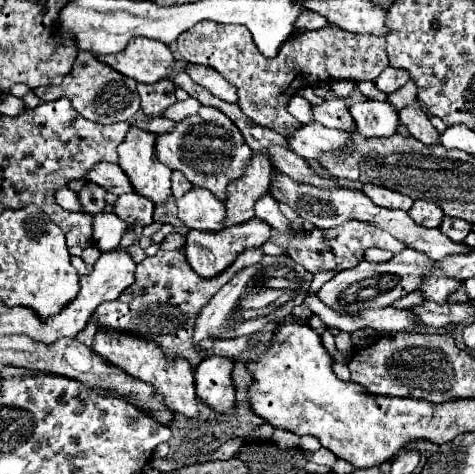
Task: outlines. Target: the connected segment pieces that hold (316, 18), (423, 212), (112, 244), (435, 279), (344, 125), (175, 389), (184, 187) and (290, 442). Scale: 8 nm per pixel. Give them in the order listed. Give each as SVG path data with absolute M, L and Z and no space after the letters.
M307 10L307 12L303 12L303 14L295 21L295 29L297 28L300 31L304 31L304 29L311 31L322 28L328 24L325 17Z
M415 200L415 204L409 210L409 216L425 228L437 228L441 224L443 210L437 204L431 204L427 200Z
M97 212L93 218L93 240L99 250L115 250L127 232L129 224L121 220L115 212Z
M431 272L431 274L427 274L429 278L425 278L425 282L421 284L421 292L423 292L423 296L427 298L427 300L433 300L433 302L439 302L439 304L443 304L445 300L447 300L447 296L451 294L451 292L455 292L457 288L459 288L459 280L455 280L455 278L447 278L447 276L443 276L441 272Z
M333 98L331 102L325 100L323 104L313 106L313 116L317 122L325 124L327 128L337 128L337 130L347 130L347 132L355 128L349 108L341 98Z
M97 332L93 350L103 356L103 360L111 360L117 368L123 368L129 376L135 376L137 380L143 380L155 388L167 402L167 408L177 414L185 416L199 416L199 404L197 404L197 394L195 394L195 384L193 384L193 370L187 360L177 358L175 362L167 362L161 348L157 348L155 342L151 340L141 340L135 336L123 336L123 332Z
M173 172L173 178L171 178L171 182L173 182L173 196L175 198L179 198L179 196L183 196L185 192L189 192L193 186L189 184L189 180L181 174L181 172Z
M275 428L273 430L273 438L271 438L279 448L293 448L293 446L299 446L299 436L289 432L289 430L279 430Z

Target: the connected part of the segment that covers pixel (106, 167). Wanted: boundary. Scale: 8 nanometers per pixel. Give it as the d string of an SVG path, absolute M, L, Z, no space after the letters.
M99 162L89 174L87 174L89 182L95 182L99 186L103 186L107 192L111 194L133 194L135 190L131 188L131 182L127 180L127 174L111 162Z

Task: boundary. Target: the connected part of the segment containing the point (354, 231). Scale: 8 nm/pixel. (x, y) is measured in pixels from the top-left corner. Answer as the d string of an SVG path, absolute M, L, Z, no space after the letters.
M345 224L345 228L311 230L311 232L305 232L303 236L295 236L289 244L289 256L315 274L321 270L353 268L355 264L359 264L363 260L363 250L367 250L371 246L381 246L385 250L391 250L393 254L397 254L405 248L405 244L401 240L395 240L391 234L387 234L383 230L365 228L363 224Z

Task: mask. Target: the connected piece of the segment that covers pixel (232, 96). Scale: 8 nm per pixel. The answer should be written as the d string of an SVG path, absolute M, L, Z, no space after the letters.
M189 64L187 66L187 74L193 78L193 82L197 82L199 86L207 88L211 94L227 100L227 102L237 102L237 90L233 84L229 84L219 72L215 72L213 68L207 66L195 66Z

